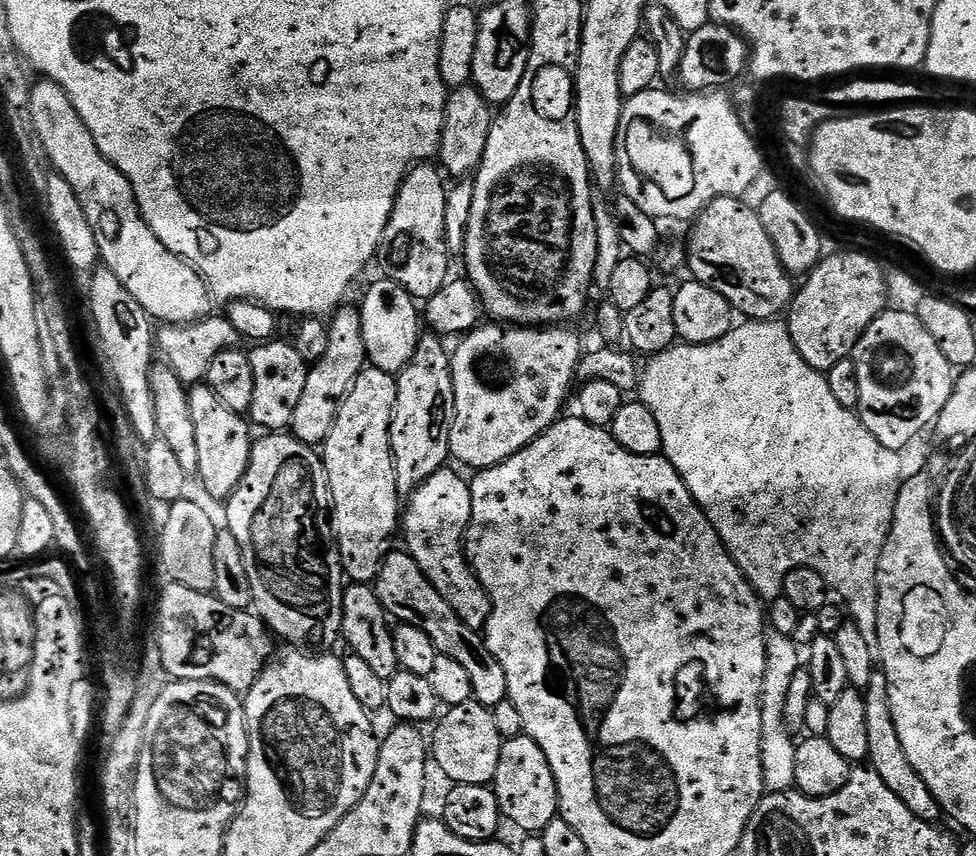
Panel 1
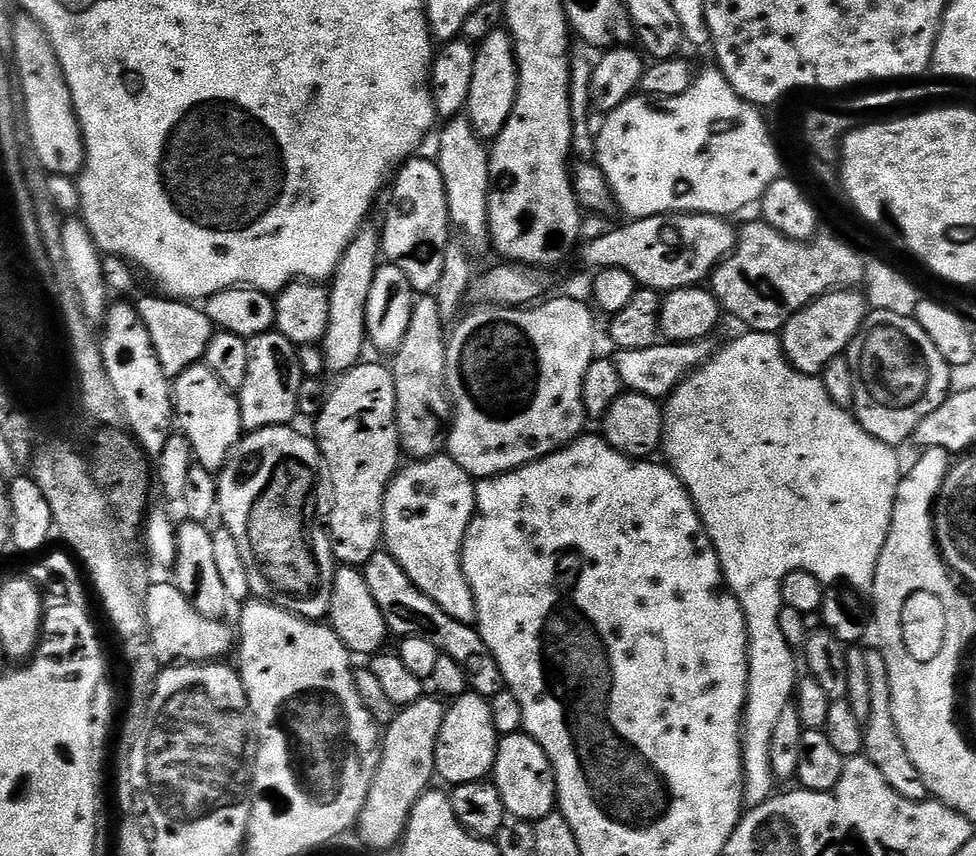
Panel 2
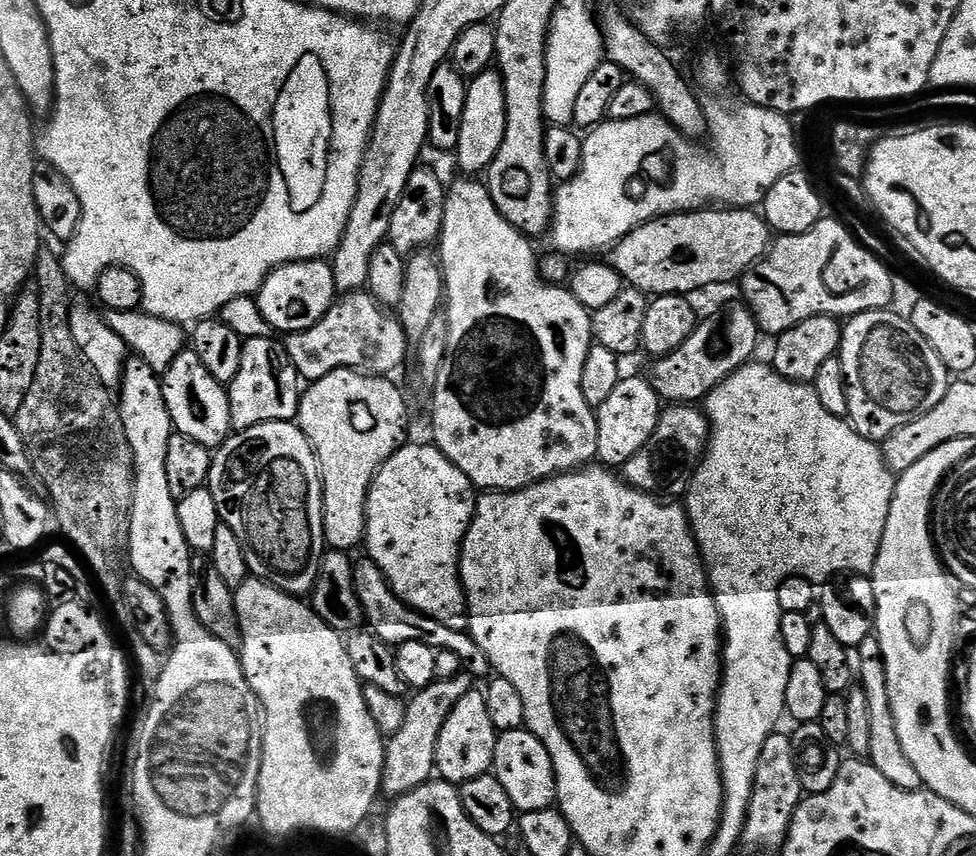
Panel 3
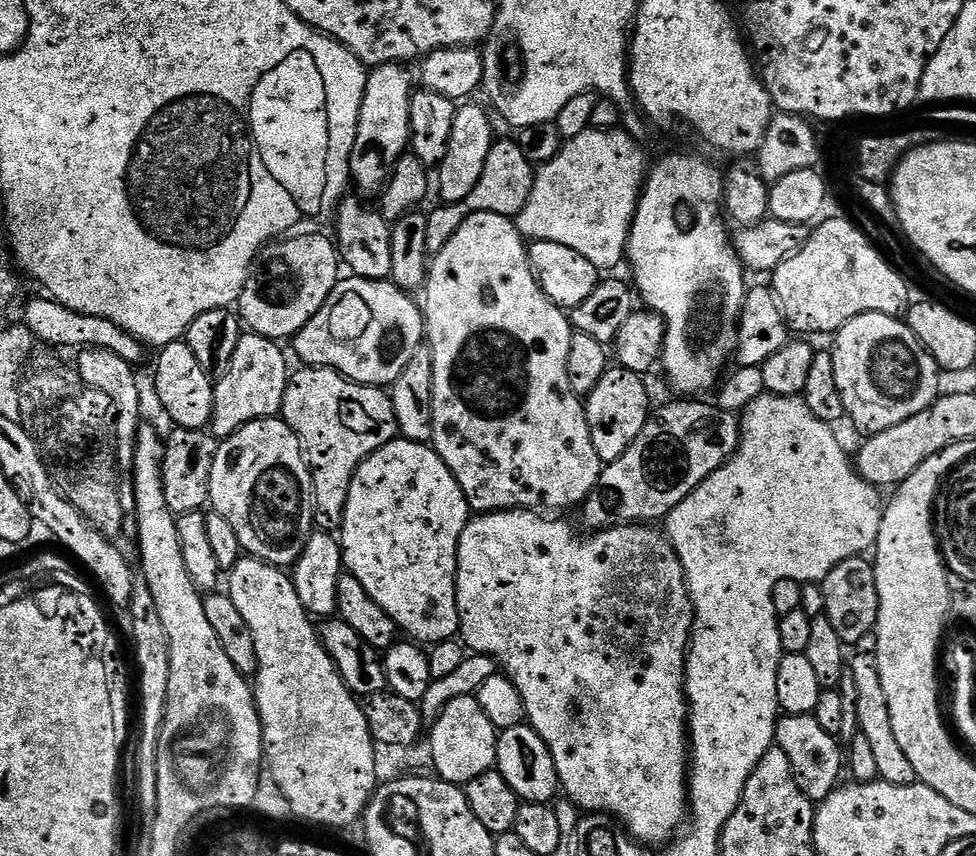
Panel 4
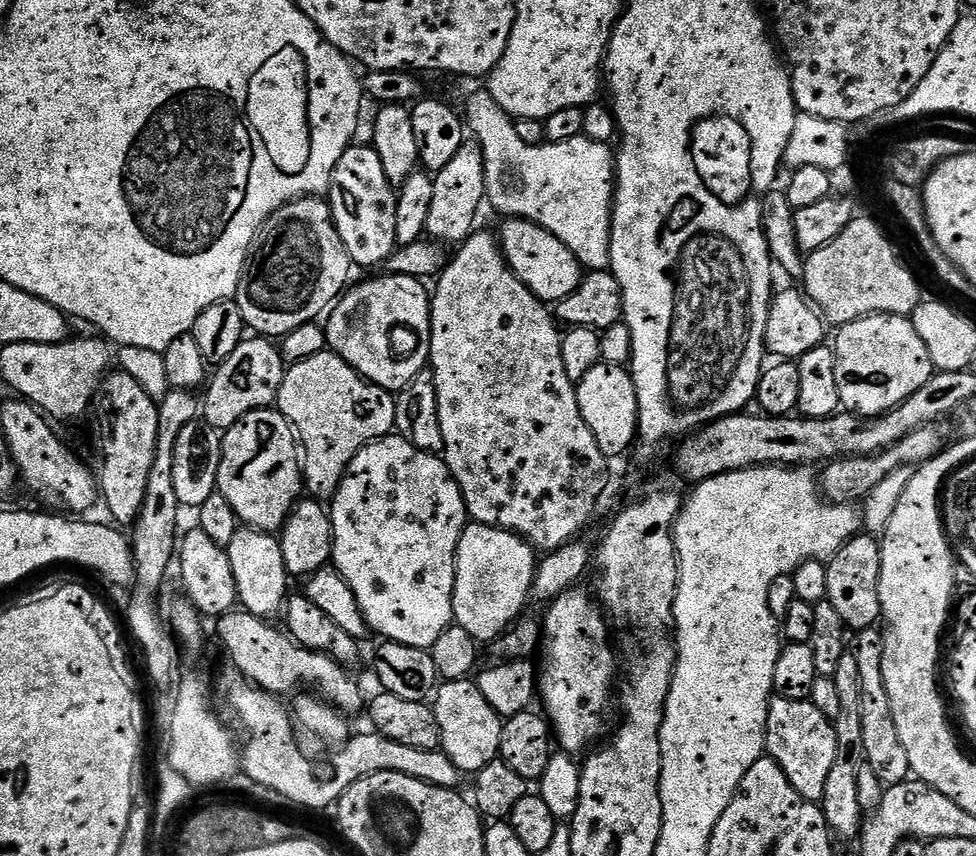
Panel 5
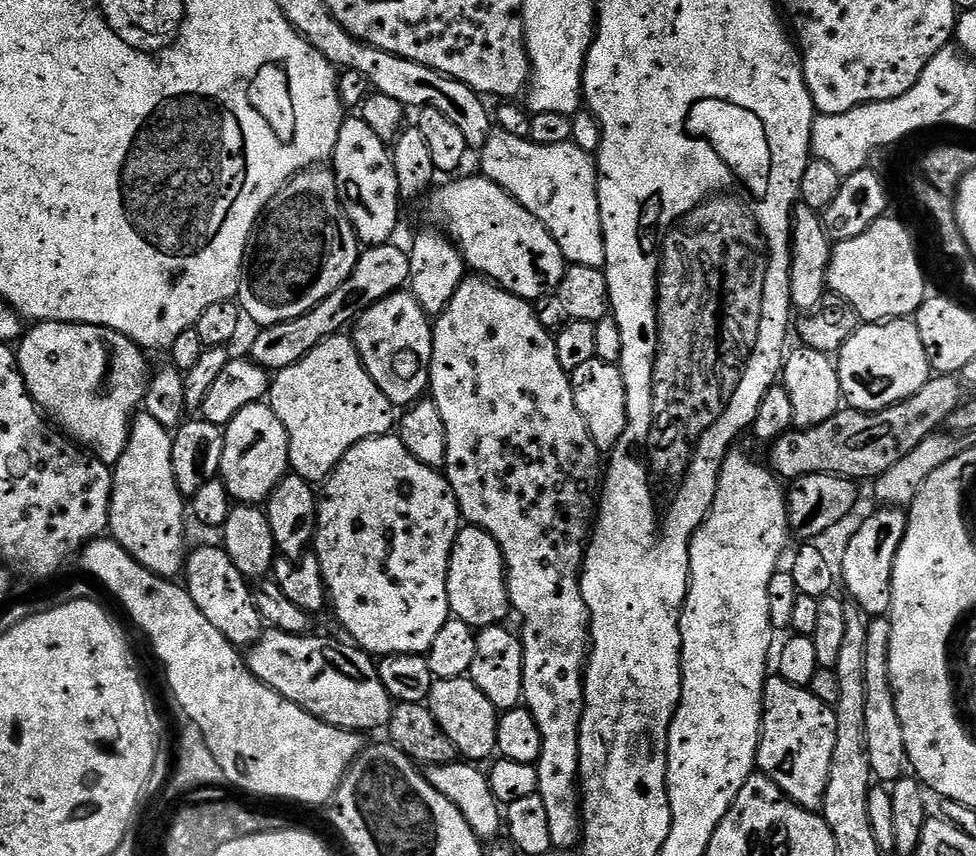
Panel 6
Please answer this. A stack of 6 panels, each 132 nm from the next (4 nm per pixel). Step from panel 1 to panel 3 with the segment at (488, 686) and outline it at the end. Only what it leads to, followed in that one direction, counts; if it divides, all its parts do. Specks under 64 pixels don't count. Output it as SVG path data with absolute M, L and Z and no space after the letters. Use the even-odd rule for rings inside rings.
M357 559L353 563L352 574L354 590L358 594L358 602L364 611L367 627L376 633L379 640L385 640L393 646L406 642L426 642L426 646L435 648L437 652L458 654L463 671L473 678L479 678L479 676L488 678L493 675L492 664L486 658L486 654L482 654L482 646L478 646L478 642L474 642L474 638L468 632L450 630L450 626L442 626L442 622L434 622L434 618L414 610L409 604L403 604L392 593L392 588L386 582L382 570L378 570L373 560Z

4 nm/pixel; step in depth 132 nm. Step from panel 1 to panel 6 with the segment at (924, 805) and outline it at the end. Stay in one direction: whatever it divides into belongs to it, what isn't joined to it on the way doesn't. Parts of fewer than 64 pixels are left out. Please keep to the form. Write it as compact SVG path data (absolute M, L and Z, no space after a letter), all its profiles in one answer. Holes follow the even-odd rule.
M887 618L873 619L866 634L866 750L870 754L872 775L881 785L891 786L905 779L909 763L906 737L902 735L896 695L892 693L890 682L890 622Z

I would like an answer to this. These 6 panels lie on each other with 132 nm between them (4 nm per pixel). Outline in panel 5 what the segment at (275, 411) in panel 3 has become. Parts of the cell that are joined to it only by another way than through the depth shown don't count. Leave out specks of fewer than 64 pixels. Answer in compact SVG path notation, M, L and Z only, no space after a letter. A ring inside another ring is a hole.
M246 338L211 373L207 381L208 393L202 396L202 419L217 430L232 428L246 414L250 414L259 408L270 408L275 405L276 395L280 393L280 387L284 381L286 365L280 354L280 349L268 338Z

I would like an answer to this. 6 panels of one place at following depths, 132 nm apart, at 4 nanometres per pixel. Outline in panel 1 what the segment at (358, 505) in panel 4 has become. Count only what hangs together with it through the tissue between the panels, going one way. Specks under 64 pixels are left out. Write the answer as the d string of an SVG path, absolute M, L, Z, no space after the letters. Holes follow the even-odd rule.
M445 466L438 474L426 478L422 486L407 497L402 512L402 536L406 551L418 562L426 578L450 602L454 614L466 622L466 626L483 630L488 626L488 616L492 612L492 600L480 585L480 580L472 570L464 551L464 535L468 533L468 523L472 513L472 486L463 480L451 467Z

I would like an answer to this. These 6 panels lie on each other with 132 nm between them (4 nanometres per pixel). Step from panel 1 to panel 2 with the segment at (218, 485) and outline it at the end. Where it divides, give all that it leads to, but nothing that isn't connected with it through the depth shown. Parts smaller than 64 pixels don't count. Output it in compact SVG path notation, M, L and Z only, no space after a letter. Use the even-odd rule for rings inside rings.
M201 362L182 370L182 374L175 377L172 403L175 423L188 437L195 463L207 472L219 473L245 431L237 393L222 386L222 382L218 382L218 378L214 378L211 370Z

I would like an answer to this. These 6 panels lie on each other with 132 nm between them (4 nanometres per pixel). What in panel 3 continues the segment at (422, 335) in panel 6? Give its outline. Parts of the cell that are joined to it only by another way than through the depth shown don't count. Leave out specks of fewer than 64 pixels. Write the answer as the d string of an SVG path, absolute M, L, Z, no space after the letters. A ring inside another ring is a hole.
M368 290L343 293L317 324L301 332L287 333L282 343L298 375L308 382L321 380L323 376L339 368L350 368L373 376L392 374L388 372L394 371L403 362L407 350L408 353L410 350L410 338L404 332L399 319L391 311L385 310Z

